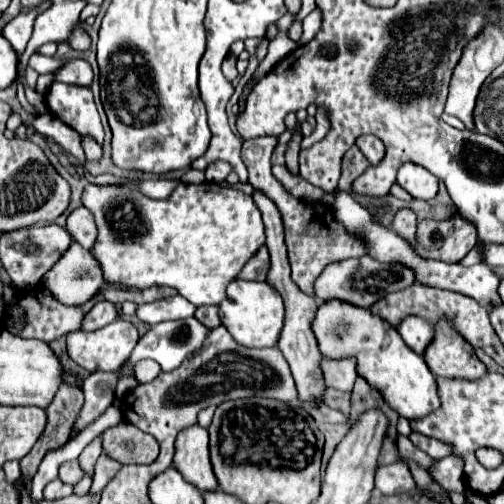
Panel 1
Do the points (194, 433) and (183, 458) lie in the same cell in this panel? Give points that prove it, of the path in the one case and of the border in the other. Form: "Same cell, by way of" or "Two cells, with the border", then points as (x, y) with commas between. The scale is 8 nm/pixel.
Same cell, by way of (187, 446)

